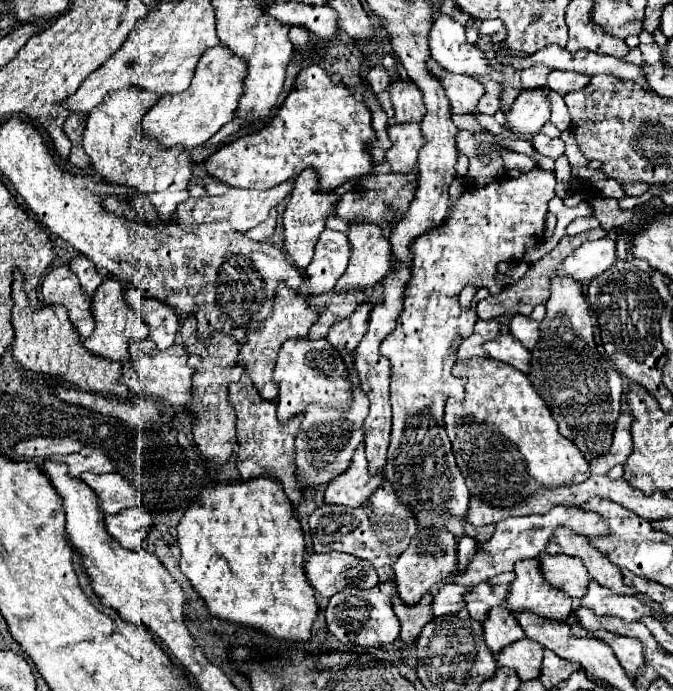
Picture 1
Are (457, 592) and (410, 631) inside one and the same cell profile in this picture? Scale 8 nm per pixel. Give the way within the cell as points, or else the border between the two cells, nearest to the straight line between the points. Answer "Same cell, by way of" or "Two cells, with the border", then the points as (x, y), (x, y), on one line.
Two cells, with the border (434, 593), (433, 602), (431, 605), (432, 614), (434, 615), (434, 618)

